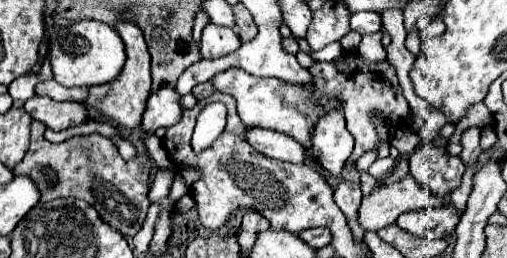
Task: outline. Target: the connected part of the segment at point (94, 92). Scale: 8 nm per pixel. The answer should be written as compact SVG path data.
M120 22L116 26L116 32L120 34L120 38L126 44L126 66L124 72L108 84L102 86L92 86L86 104L94 106L98 112L102 112L104 116L112 118L116 124L120 124L126 130L134 130L142 124L142 114L146 112L146 102L150 98L150 86L152 86L152 76L150 76L150 52L148 46L144 42L144 36L140 32L140 28L132 22Z

